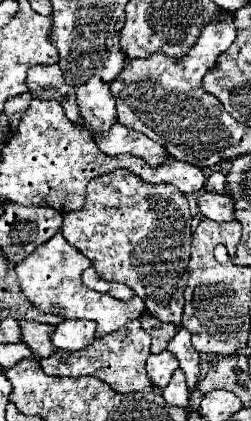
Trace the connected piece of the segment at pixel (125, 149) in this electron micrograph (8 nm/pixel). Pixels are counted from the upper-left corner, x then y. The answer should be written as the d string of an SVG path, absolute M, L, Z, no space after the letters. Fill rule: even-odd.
M114 123L114 127L106 135L94 135L94 141L100 151L106 155L134 155L144 159L150 167L158 167L168 159L170 155L152 139L146 139L146 135L138 131L130 131L122 127L120 123Z

